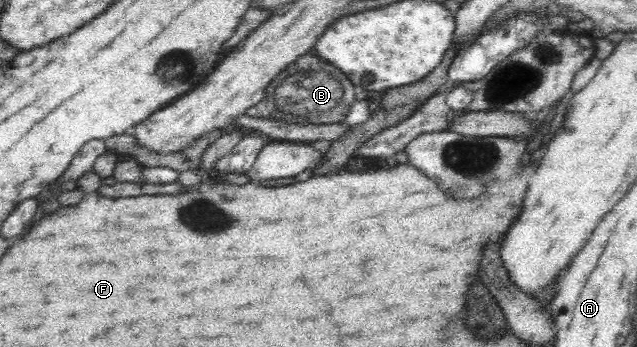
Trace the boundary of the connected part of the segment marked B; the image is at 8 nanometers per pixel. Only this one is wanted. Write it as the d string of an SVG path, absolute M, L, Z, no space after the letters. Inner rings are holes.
M310 52L293 59L293 63L281 70L267 86L263 99L250 107L245 114L255 119L282 120L289 124L341 124L356 100L355 85L347 79L345 73Z

